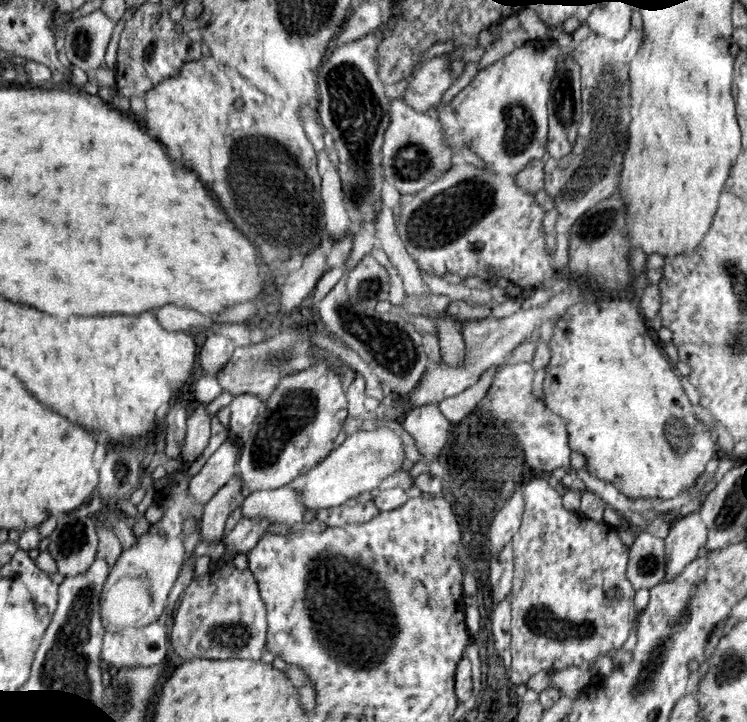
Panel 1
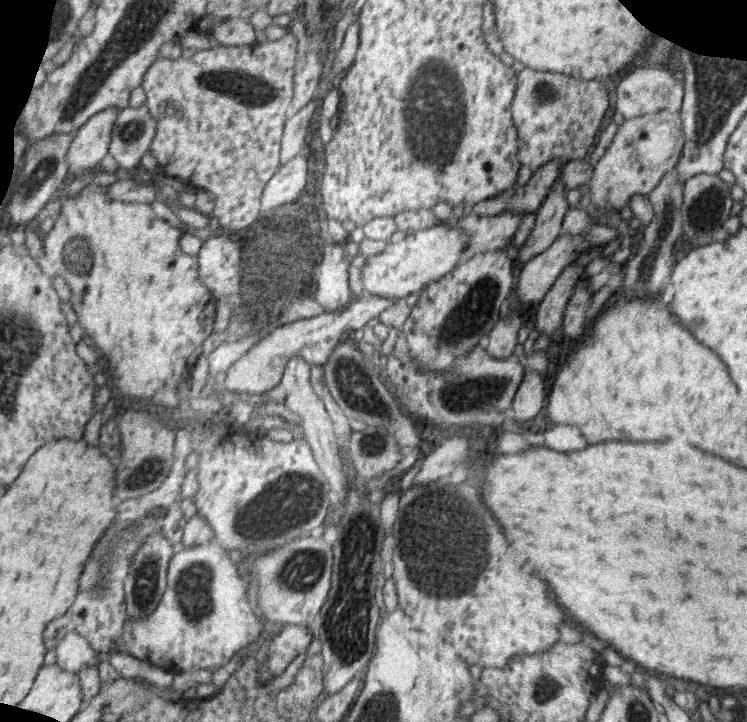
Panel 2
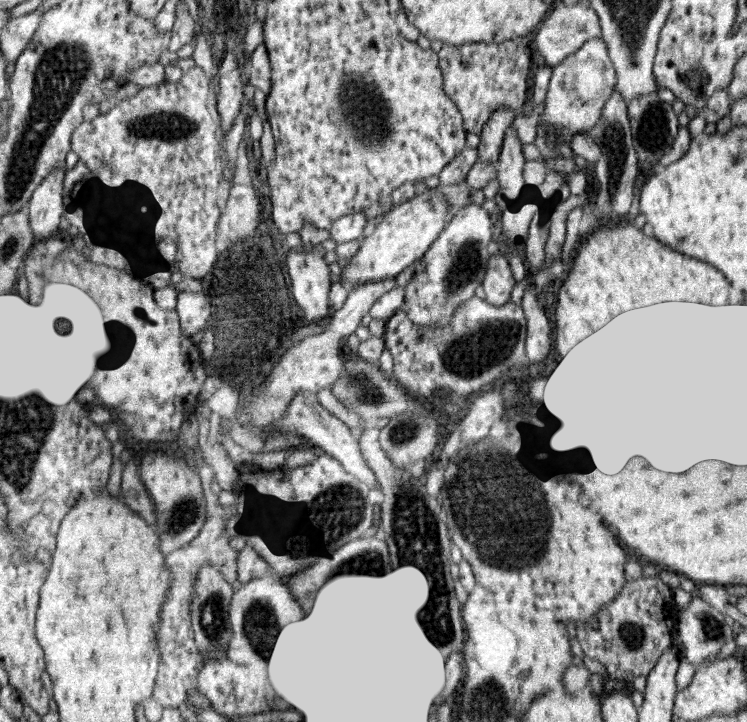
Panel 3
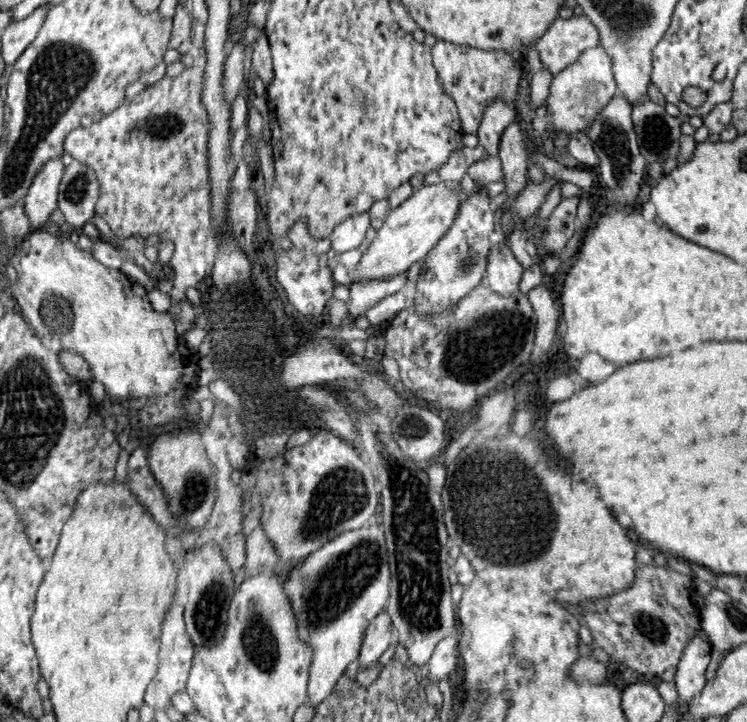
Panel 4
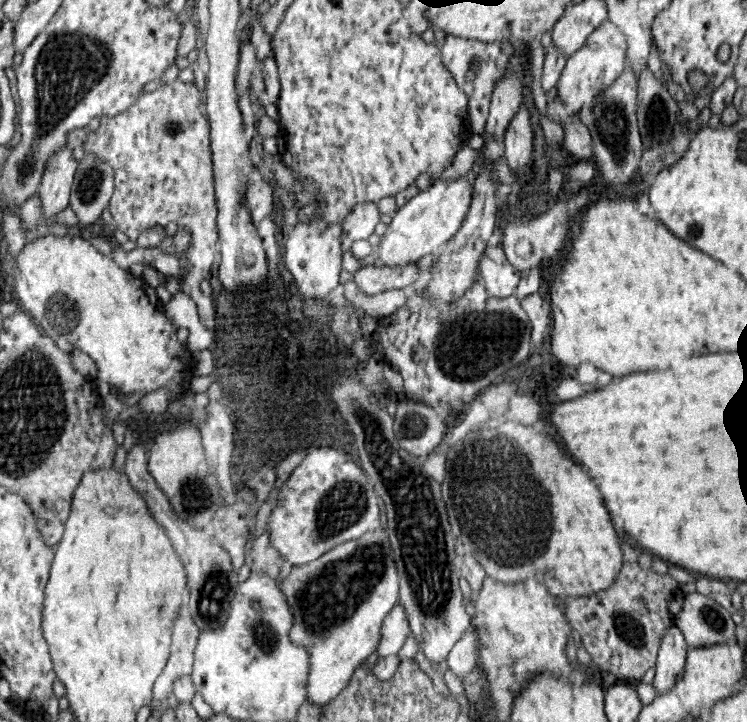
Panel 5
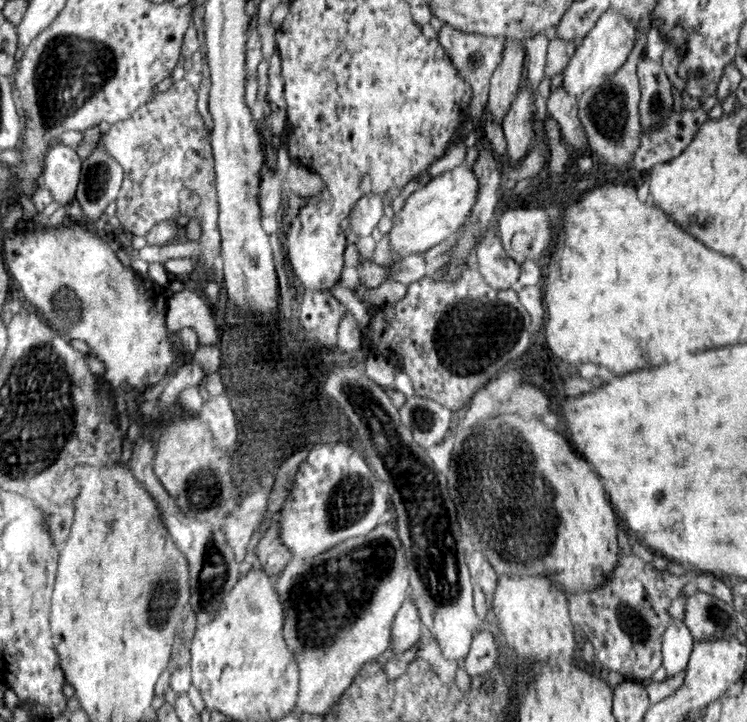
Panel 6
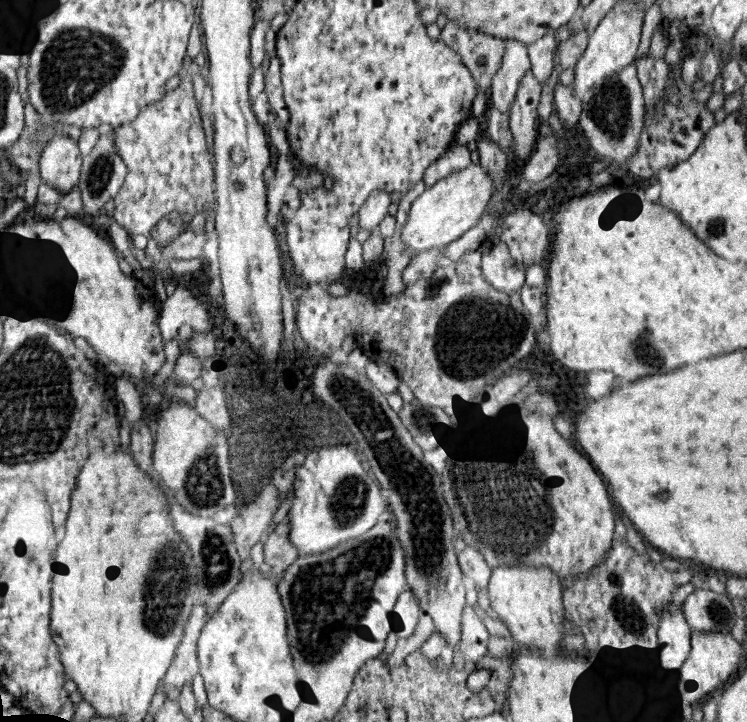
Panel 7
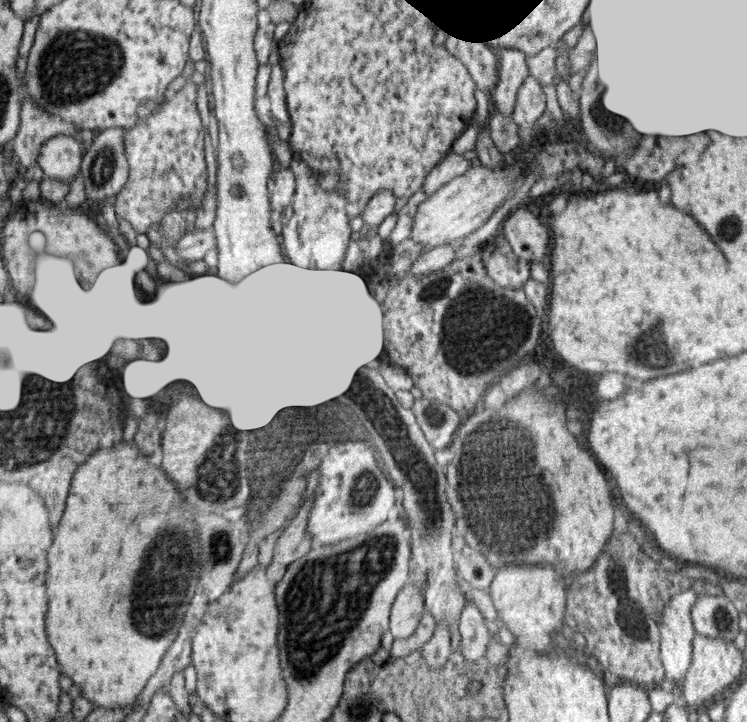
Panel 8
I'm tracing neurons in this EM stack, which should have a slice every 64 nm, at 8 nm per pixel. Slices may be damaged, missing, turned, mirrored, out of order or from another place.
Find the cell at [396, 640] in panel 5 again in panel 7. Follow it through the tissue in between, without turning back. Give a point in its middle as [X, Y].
[407, 613]

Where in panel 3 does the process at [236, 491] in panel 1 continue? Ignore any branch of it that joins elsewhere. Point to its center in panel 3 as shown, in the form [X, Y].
[510, 165]

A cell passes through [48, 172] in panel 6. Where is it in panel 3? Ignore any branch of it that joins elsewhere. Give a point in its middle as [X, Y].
[46, 207]

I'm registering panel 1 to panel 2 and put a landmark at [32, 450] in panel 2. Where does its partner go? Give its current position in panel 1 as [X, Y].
[707, 243]

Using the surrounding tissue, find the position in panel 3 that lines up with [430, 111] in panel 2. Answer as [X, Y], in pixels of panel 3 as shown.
[358, 109]

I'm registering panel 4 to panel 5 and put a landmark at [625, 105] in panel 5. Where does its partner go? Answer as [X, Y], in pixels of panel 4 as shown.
[624, 117]

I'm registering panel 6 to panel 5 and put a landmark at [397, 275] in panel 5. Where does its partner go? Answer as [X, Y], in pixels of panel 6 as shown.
[396, 272]

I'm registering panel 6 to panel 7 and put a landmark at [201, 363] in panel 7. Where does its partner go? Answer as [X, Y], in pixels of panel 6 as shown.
[206, 364]

